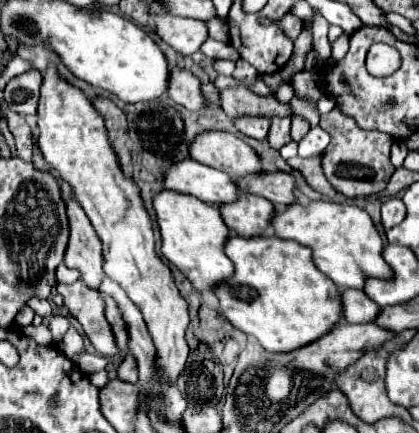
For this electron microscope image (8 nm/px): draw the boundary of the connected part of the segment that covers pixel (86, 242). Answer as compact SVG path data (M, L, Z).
M61 180L61 190L67 202L67 214L69 214L69 226L71 226L69 246L65 252L65 264L69 268L79 270L87 286L97 288L101 284L101 278L105 278L103 262L101 262L101 240L97 238L81 206L71 200L71 188L63 180Z

